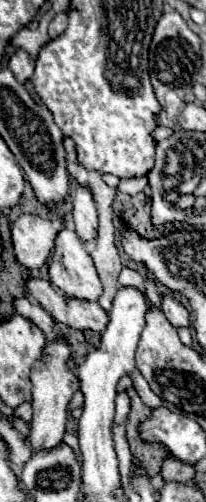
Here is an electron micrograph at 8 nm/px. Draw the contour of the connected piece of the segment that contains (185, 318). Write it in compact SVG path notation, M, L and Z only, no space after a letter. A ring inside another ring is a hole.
M163 296L161 310L163 310L163 314L167 316L167 320L169 320L175 328L179 328L179 326L189 326L189 312L187 312L187 308L185 308L179 300L175 300L173 296Z

